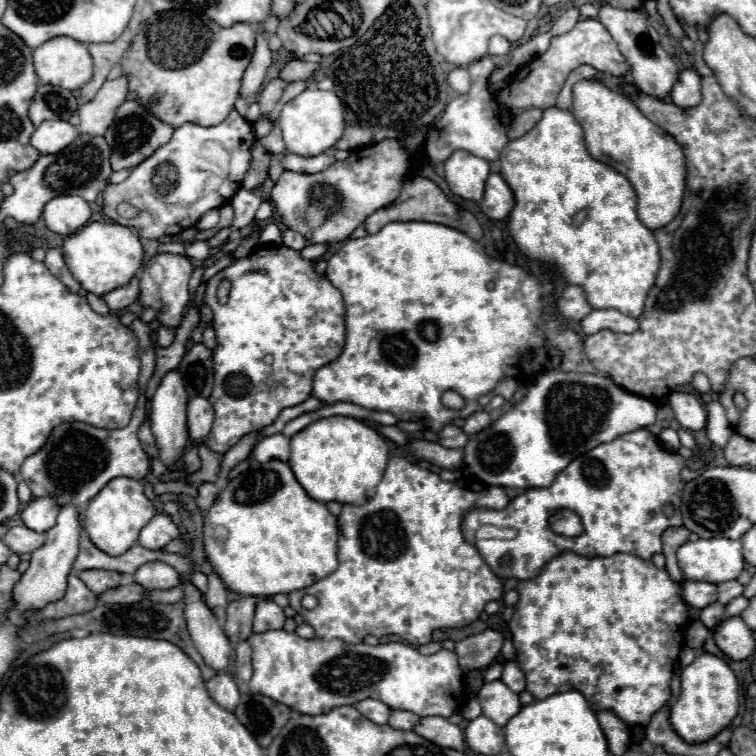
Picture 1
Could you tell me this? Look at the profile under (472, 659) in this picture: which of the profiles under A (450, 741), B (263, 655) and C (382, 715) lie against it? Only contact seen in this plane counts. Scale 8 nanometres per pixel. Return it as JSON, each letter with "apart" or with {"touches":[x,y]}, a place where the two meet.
{"A":"apart","B":{"touches":[458,662]},"C":"apart"}

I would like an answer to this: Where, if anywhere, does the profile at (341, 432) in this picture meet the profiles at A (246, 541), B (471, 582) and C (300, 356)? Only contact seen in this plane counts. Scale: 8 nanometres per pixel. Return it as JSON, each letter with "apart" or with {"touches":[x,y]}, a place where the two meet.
{"A":{"touches":[303,487]},"B":{"touches":[375,490]},"C":"apart"}

